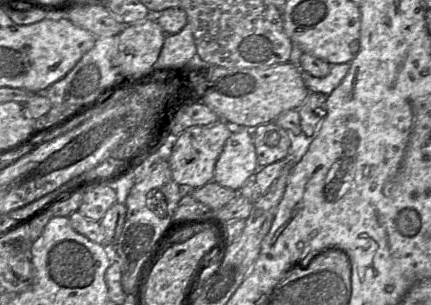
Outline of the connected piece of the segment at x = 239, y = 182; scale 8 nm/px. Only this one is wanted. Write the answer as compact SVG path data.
M233 127L233 133L225 142L214 168L213 180L219 185L239 191L246 181L250 177L253 177L259 168L253 142L255 130L256 127Z

